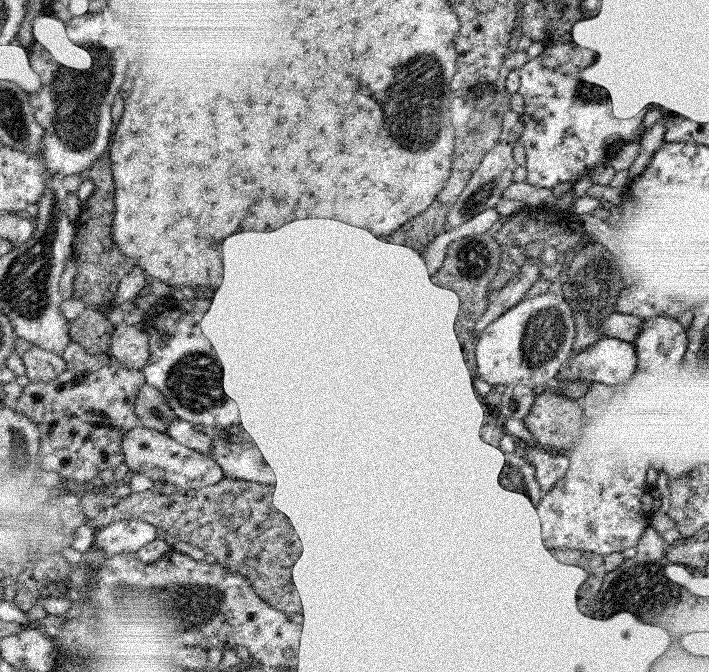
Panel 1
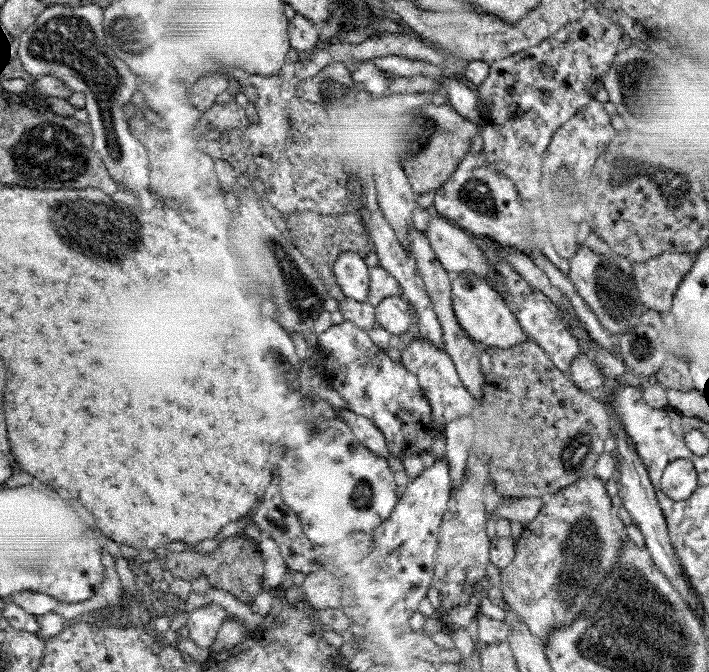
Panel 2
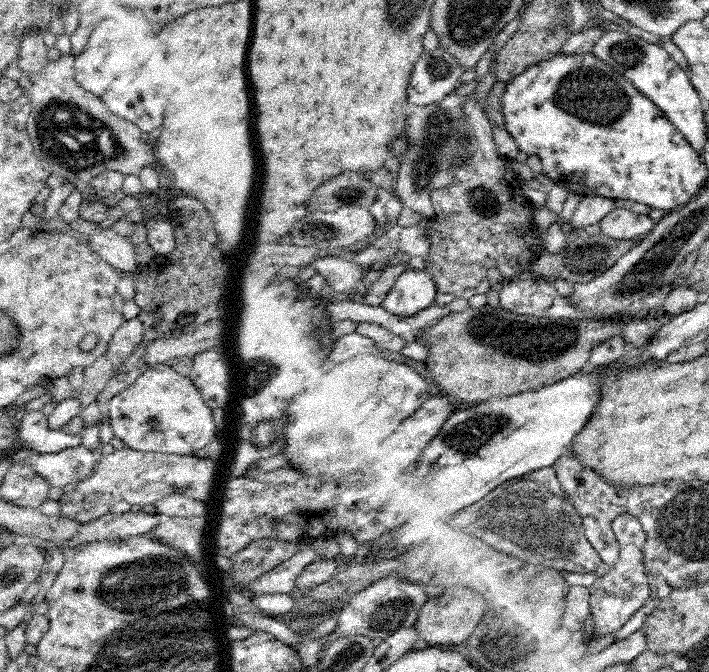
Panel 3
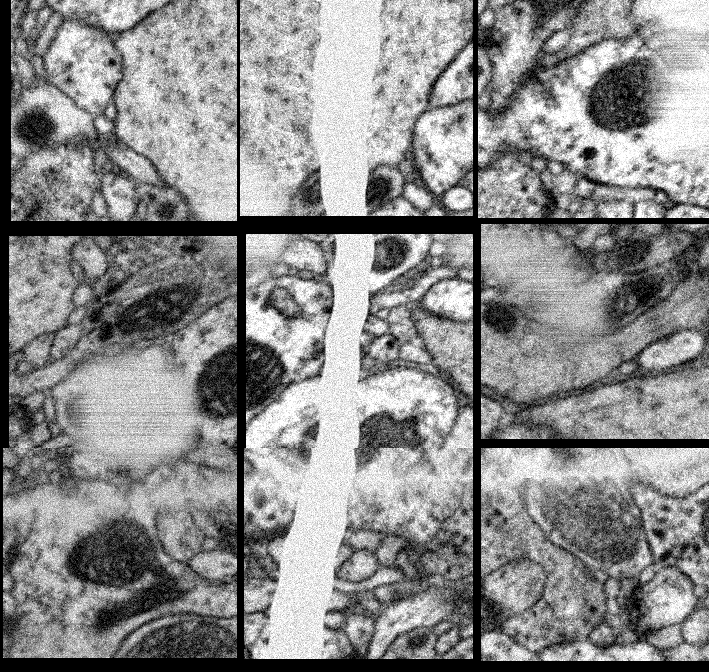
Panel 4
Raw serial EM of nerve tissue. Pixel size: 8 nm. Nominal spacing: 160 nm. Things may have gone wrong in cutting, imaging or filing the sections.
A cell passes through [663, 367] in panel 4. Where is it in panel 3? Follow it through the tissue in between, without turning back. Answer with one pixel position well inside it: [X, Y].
[704, 321]

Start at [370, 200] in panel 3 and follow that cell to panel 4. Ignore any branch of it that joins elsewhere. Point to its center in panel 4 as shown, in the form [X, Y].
[385, 184]

